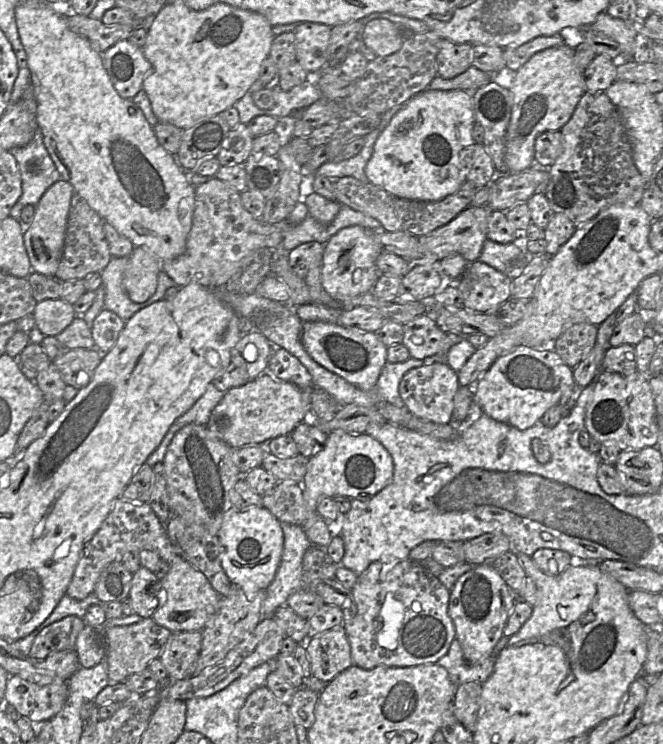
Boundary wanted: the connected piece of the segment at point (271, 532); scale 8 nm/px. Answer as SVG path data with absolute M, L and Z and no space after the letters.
M233 506L224 516L218 539L222 546L221 565L230 581L244 592L265 590L281 562L284 535L280 521L263 506Z

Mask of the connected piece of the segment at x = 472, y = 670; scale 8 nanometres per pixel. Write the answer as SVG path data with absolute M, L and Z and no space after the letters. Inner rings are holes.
M455 638L447 654L437 663L447 670L450 680L455 686L471 681L484 683L494 669L494 650L482 663L469 664L464 658L460 642Z

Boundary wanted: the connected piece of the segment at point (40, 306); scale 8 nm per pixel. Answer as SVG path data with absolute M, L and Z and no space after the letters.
M61 298L36 303L34 319L38 330L45 336L56 336L76 318L73 305Z

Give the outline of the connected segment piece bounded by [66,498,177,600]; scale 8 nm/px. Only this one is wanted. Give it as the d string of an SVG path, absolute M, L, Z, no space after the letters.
M118 498L98 531L85 544L66 595L76 600L87 598L94 593L101 573L109 564L121 561L126 552L144 549L155 551L169 565L177 556L165 526L148 503L134 503Z

